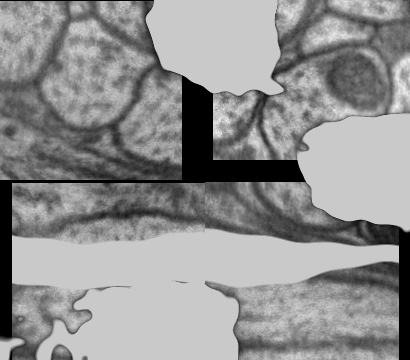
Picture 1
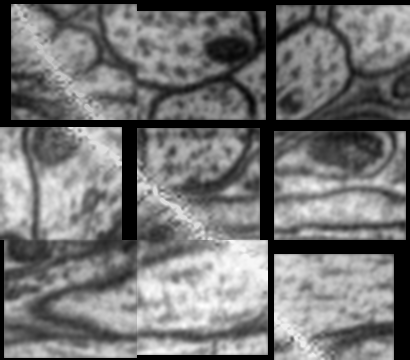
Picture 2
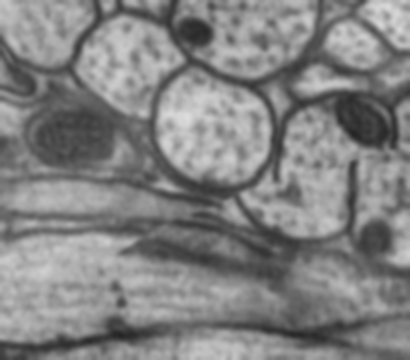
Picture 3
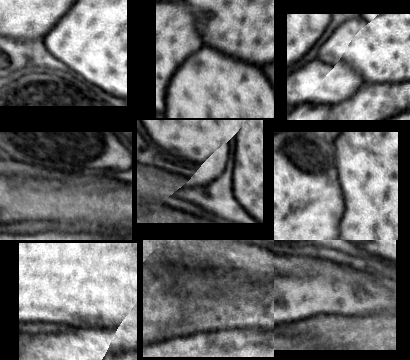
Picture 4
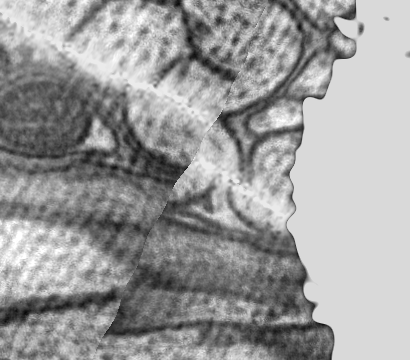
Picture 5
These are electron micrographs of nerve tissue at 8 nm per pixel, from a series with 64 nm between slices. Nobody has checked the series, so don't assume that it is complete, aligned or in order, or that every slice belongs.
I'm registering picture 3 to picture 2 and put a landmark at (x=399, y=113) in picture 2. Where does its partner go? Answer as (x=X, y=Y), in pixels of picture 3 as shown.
(x=28, y=110)

